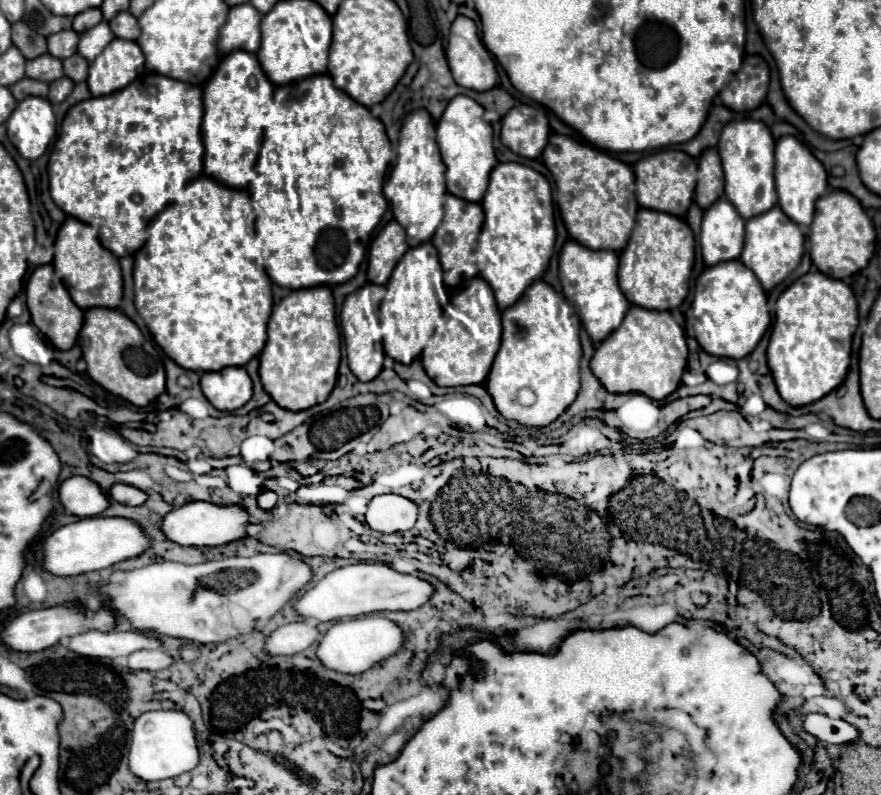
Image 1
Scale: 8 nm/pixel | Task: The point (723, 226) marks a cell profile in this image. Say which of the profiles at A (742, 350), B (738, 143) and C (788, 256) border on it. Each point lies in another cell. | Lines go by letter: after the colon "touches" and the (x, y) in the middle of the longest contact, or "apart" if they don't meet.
A: touches (722, 261)
B: touches (734, 208)
C: touches (743, 240)

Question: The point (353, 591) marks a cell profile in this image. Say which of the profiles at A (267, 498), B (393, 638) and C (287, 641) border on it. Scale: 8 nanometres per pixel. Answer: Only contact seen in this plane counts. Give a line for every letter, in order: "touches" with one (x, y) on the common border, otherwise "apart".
A: apart
B: touches (356, 617)
C: touches (312, 620)

